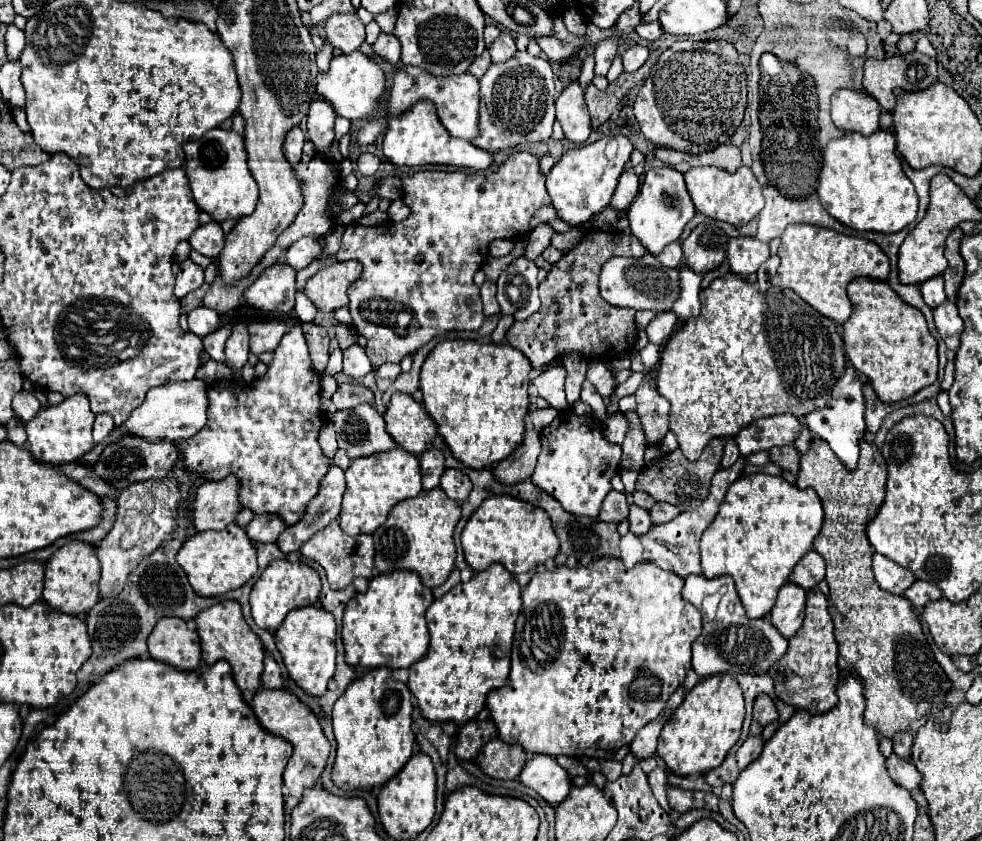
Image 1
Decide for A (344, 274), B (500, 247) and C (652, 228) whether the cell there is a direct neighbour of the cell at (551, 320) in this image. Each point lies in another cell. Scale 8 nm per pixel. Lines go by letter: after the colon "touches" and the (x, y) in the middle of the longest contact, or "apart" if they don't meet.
A: apart
B: apart
C: touches (639, 241)

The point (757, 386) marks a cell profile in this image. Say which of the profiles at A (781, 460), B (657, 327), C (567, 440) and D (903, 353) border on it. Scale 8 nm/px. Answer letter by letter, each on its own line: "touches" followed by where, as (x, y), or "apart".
A: apart
B: touches (670, 334)
C: apart
D: touches (842, 343)

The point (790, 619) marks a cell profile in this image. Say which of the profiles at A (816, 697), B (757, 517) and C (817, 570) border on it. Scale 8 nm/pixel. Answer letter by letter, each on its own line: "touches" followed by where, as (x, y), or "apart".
A: touches (803, 615)
B: touches (776, 597)
C: touches (797, 585)

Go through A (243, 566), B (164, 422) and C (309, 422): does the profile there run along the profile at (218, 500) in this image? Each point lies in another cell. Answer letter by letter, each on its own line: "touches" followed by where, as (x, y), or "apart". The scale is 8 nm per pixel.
A: touches (216, 530)
B: apart
C: touches (237, 482)

